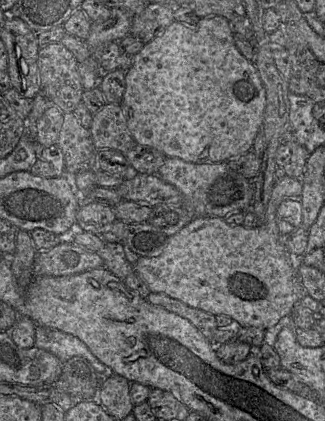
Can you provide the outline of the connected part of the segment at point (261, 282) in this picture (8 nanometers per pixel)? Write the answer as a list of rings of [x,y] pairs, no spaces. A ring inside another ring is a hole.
[[[286,175],[275,181],[264,222],[254,228],[231,225],[221,217],[194,217],[186,226],[167,238],[160,255],[139,257],[134,264],[134,271],[152,293],[166,294],[214,316],[227,315],[240,326],[264,330],[273,327],[283,317],[290,315],[295,303],[307,295],[299,272],[295,270],[295,260],[284,245],[285,238],[279,232],[275,218],[276,209],[283,200],[288,198],[300,200],[302,187],[301,178]]]

